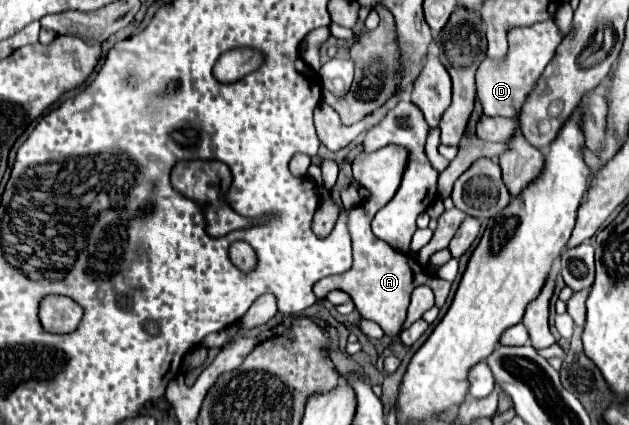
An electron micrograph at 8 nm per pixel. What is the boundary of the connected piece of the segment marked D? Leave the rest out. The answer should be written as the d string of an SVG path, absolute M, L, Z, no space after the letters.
M553 20L539 22L529 28L511 28L507 60L503 60L503 64L499 66L491 60L483 60L477 72L477 96L483 104L485 116L519 118L525 100L535 90L537 80L555 56L555 50L561 44L561 40L563 38L559 36L559 28Z

